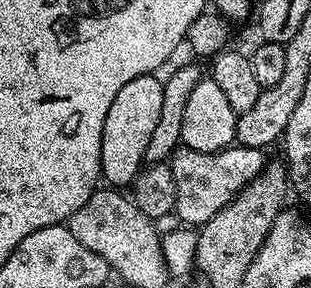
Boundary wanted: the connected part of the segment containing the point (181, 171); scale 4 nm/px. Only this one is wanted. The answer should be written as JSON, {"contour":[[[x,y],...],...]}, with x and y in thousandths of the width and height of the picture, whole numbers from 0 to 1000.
{"contour":[[[746,500],[733,517],[704,524],[627,524],[572,510],[543,549],[537,569],[563,622],[563,719],[579,778],[595,788],[643,788],[662,781],[678,747],[704,747],[717,719],[756,691],[762,667],[820,608],[852,590],[855,535],[836,517],[797,517],[768,500]]]}

